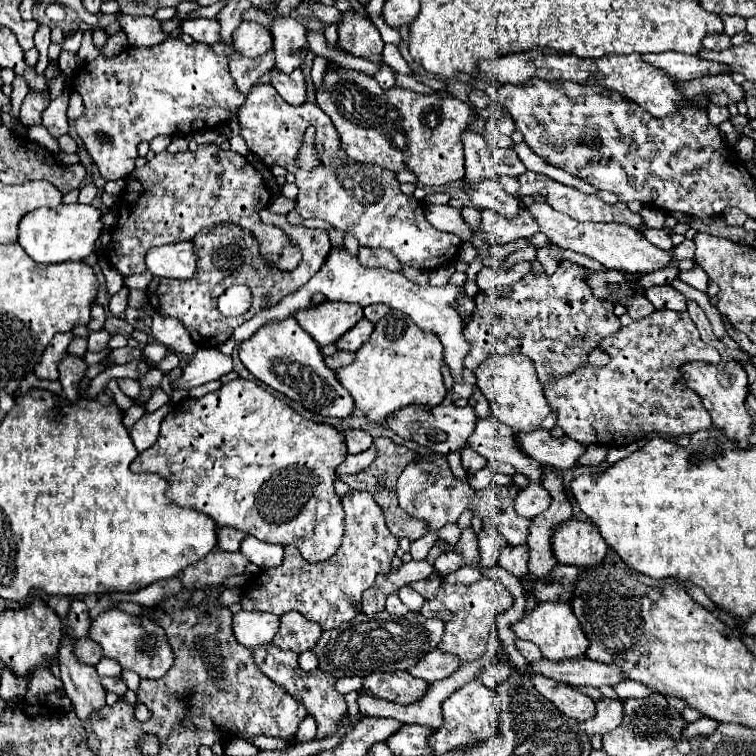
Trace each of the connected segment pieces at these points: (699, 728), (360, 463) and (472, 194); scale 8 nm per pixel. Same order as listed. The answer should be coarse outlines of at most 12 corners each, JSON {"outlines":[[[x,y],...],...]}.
{"outlines":[[[699,718],[681,730],[681,740],[709,734],[717,728],[711,718]],[[375,446],[347,454],[337,468],[341,474],[357,474],[377,458]],[[481,180],[463,190],[475,208],[491,208],[507,218],[517,216],[519,200],[497,180]]]}

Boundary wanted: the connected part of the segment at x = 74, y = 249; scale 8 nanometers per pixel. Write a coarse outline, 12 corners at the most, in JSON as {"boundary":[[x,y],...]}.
{"boundary":[[39,208],[19,222],[17,244],[39,264],[85,260],[101,210]]}

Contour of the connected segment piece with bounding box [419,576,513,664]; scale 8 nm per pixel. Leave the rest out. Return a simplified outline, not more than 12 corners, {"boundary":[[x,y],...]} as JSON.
{"boundary":[[493,578],[441,582],[423,618],[443,620],[437,646],[459,662],[479,660],[497,614],[513,606]]}

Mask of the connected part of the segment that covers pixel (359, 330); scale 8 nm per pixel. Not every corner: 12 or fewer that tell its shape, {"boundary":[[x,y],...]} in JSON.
{"boundary":[[361,318],[335,342],[337,350],[355,352],[369,340],[373,324]]}

